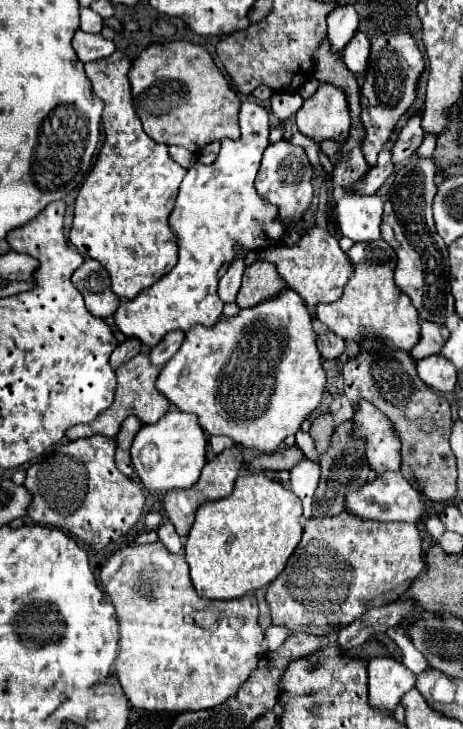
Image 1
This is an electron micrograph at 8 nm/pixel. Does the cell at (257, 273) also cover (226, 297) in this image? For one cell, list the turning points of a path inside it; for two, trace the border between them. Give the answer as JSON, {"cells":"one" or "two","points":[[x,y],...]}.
{"cells":"two","points":[[236,302],[236,298],[239,294],[242,285],[242,278],[244,277],[246,267]]}

